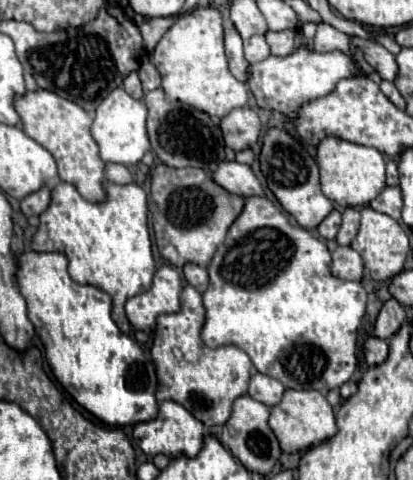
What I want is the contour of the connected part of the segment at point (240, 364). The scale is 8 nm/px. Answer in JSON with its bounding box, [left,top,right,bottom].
[151,285,253,427]

